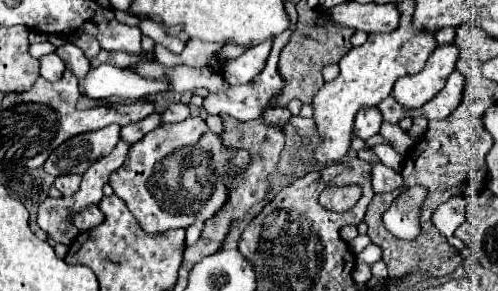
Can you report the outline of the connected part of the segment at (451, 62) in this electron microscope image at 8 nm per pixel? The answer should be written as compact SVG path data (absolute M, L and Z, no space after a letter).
M454 43L436 47L418 75L406 75L394 85L394 99L406 109L418 109L430 101L446 85L448 75L456 69L458 55L460 49Z

